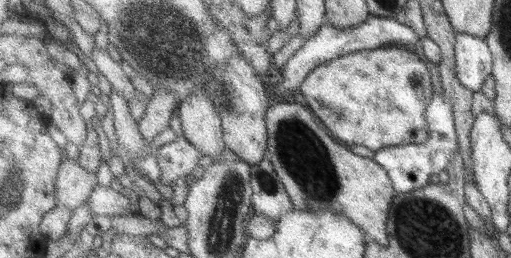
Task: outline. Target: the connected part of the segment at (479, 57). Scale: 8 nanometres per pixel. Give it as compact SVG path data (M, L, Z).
M458 33L455 50L459 80L479 95L494 69L494 55L488 42L472 34Z

